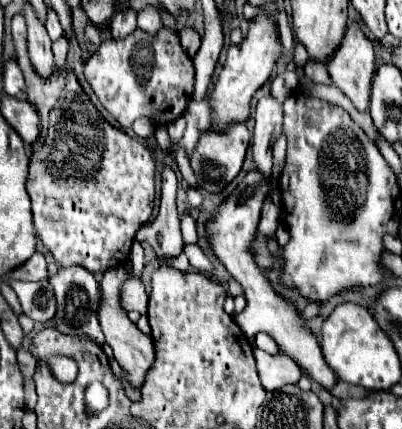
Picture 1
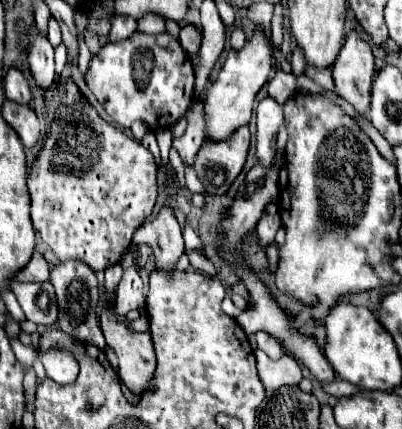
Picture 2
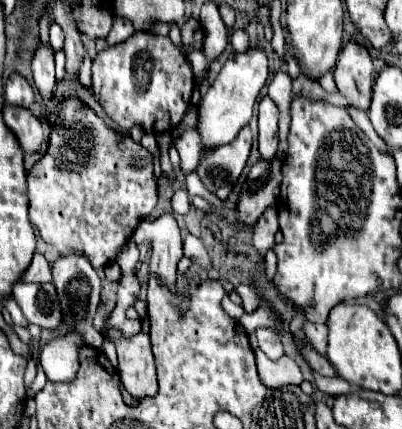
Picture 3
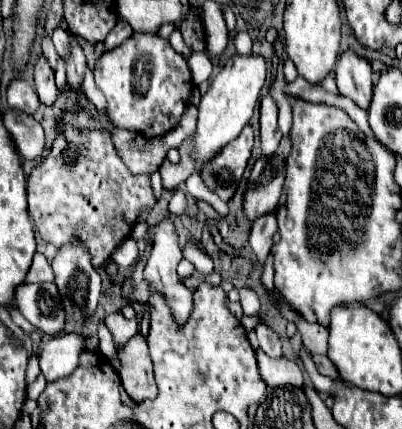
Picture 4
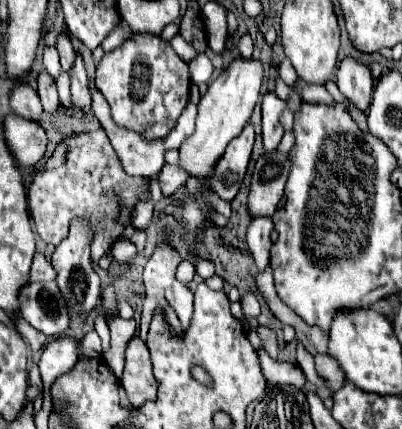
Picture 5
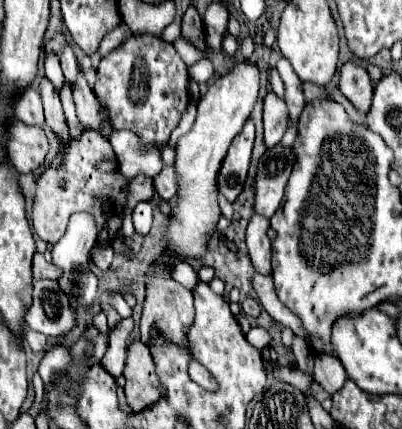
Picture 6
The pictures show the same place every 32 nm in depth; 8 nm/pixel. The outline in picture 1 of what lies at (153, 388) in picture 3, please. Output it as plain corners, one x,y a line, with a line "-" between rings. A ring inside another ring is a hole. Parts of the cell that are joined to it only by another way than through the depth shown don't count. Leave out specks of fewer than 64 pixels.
122,266
106,270
102,278
102,304
98,310
98,320
102,326
102,332
106,336
106,344
114,350
114,358
120,364
126,382
130,382
134,388
142,388
148,370
154,364
154,344
148,334
142,334
134,322
128,320
128,314
120,308
120,286
126,278
126,272

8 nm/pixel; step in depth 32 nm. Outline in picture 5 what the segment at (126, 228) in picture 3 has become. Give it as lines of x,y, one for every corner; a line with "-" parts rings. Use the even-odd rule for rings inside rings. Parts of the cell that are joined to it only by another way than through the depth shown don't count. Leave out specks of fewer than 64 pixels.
92,126
88,136
90,138
86,140
84,134
80,134
80,144
74,140
62,140
58,144
58,152
52,154
44,170
34,174
28,202
36,232
44,242
50,242
54,246
60,244
60,240
68,234
68,226
74,216
86,216
94,228
92,262
96,264
122,236
124,222
134,214
134,206
140,200
148,198
140,196
144,178
132,178
124,172
106,132
98,126

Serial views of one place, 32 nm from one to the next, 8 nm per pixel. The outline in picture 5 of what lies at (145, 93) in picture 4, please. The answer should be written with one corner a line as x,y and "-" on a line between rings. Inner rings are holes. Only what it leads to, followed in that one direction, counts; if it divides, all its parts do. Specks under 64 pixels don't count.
134,34
120,48
104,54
100,64
96,66
96,88
106,98
112,120
128,130
138,132
144,140
164,140
170,130
176,126
182,110
190,98
190,74
188,64
172,50
172,46
154,34

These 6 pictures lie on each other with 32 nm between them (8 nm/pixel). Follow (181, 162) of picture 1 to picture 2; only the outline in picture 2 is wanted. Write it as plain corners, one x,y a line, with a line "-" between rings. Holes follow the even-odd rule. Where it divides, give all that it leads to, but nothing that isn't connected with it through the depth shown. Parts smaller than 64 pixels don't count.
184,166
184,176
186,188
190,191
190,193
207,194
193,168

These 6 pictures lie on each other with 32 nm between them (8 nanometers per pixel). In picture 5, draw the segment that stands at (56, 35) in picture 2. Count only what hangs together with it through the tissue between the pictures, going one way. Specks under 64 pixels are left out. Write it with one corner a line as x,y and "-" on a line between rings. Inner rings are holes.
62,34
60,38
58,38
58,54
60,54
60,64
62,64
62,70
66,72
66,74
70,74
70,70
72,70
72,64
74,64
74,48
72,48
72,44
70,44
70,40

